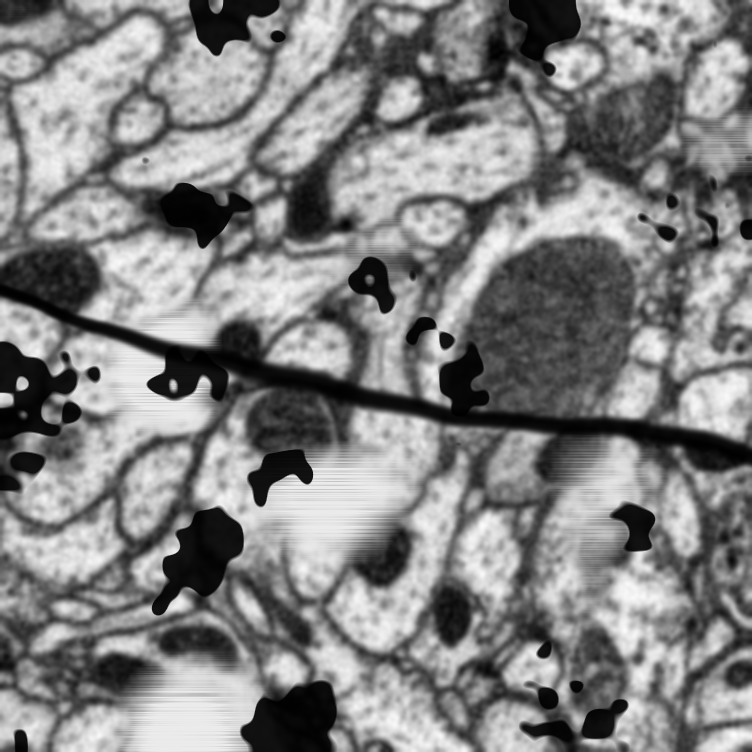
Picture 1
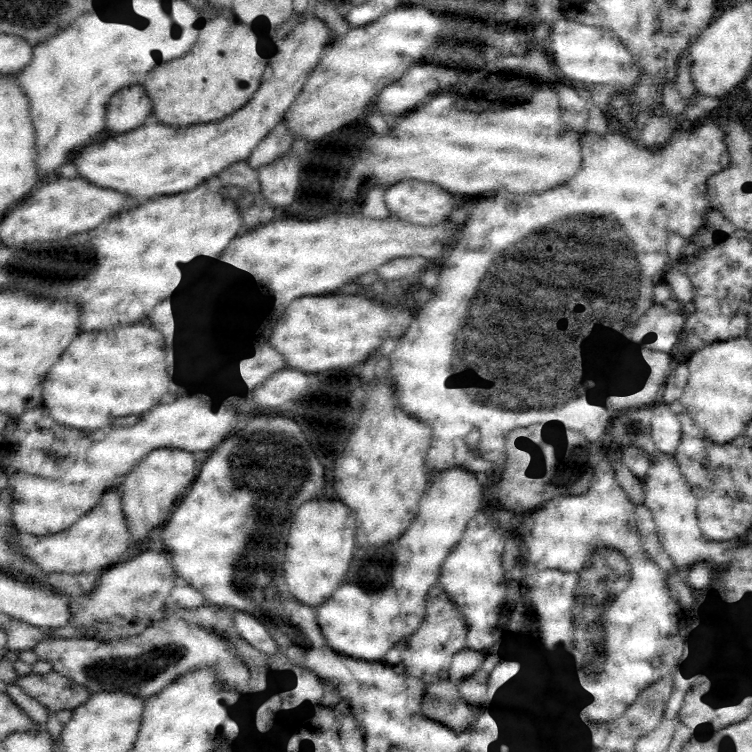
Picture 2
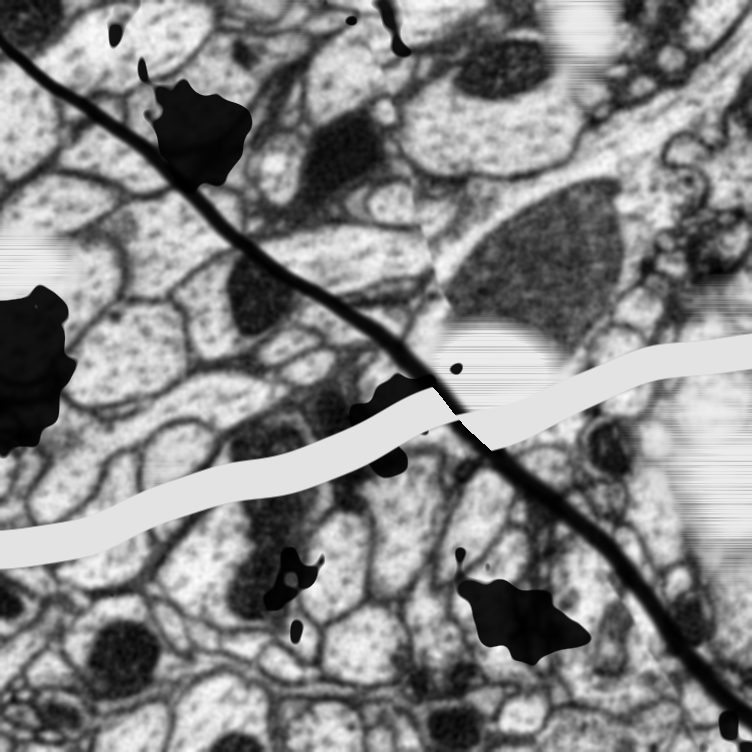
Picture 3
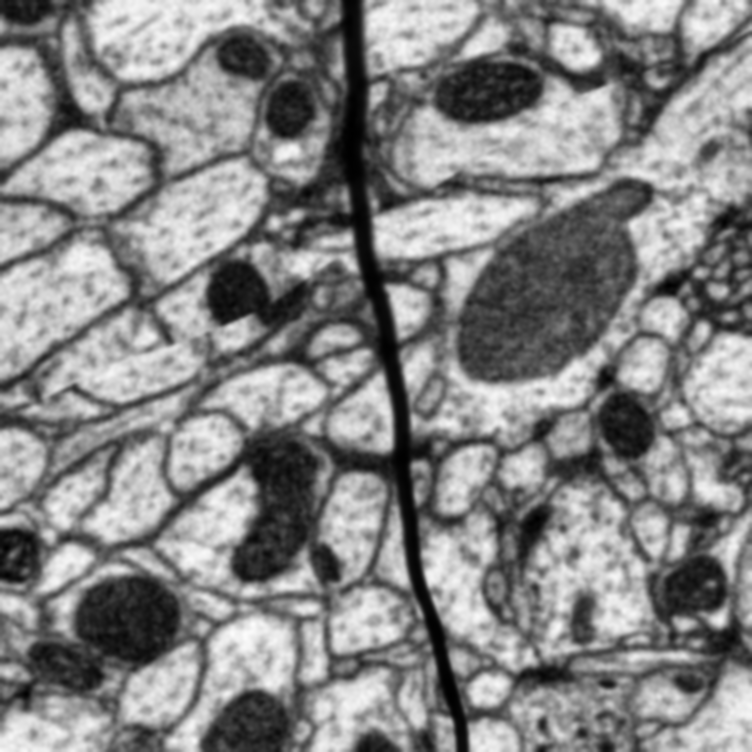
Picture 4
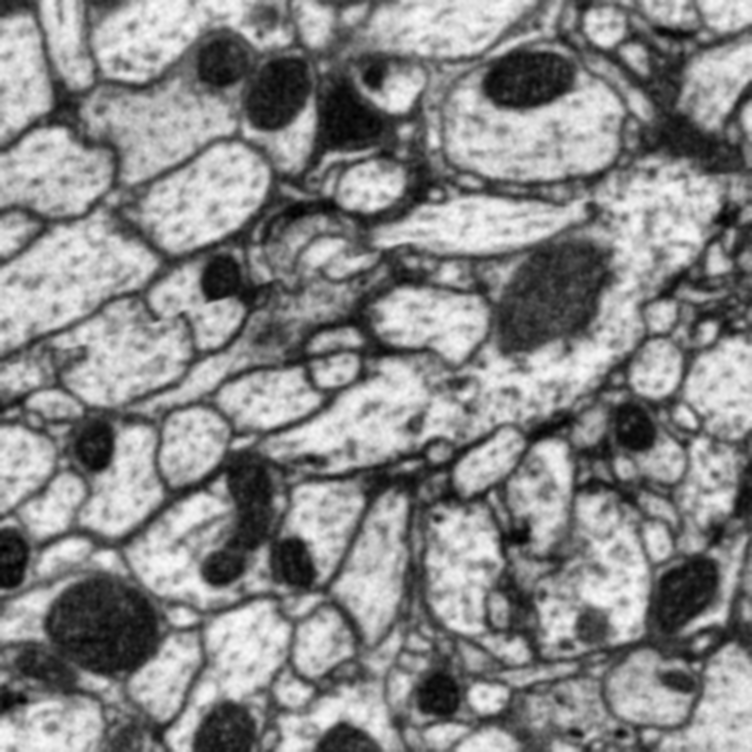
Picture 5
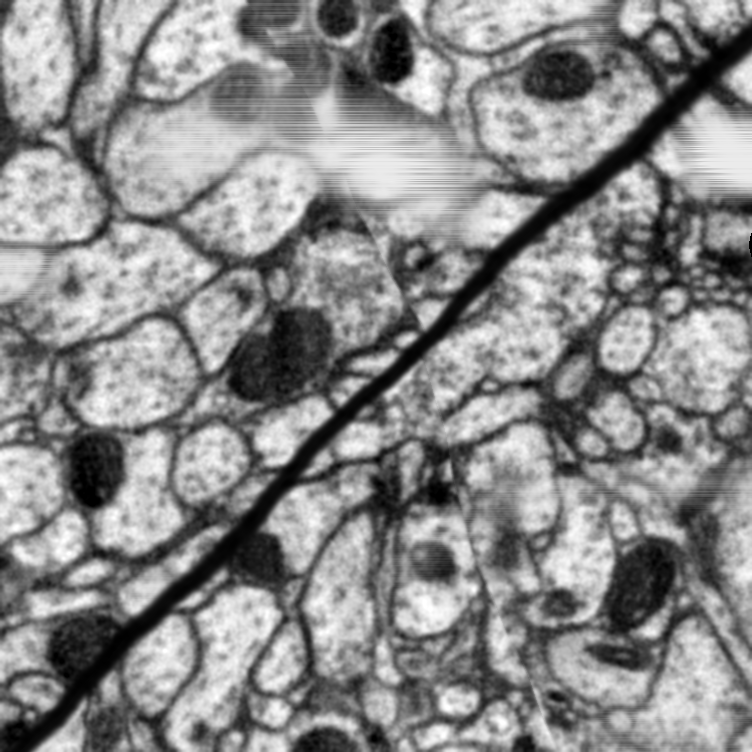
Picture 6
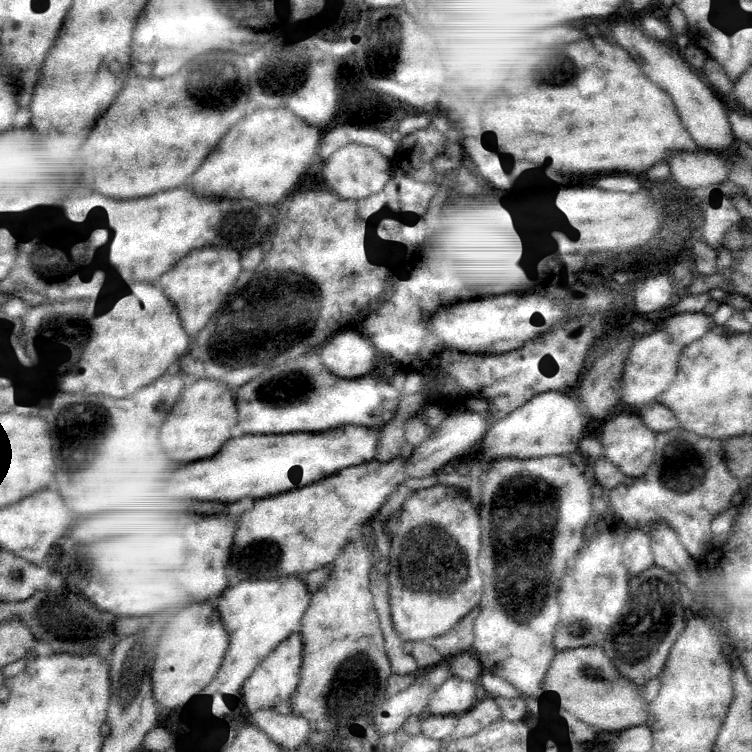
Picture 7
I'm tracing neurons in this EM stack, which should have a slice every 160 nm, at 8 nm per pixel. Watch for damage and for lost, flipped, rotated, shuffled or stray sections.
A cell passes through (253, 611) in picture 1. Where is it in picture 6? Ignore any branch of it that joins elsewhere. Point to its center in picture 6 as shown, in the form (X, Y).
(274, 713)

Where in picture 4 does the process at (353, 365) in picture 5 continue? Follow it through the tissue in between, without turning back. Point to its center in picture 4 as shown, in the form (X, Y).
(345, 371)

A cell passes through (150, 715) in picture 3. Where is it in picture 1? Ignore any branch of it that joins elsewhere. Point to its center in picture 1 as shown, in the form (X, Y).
(83, 747)

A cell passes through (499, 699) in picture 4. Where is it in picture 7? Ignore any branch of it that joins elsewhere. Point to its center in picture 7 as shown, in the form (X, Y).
(455, 697)

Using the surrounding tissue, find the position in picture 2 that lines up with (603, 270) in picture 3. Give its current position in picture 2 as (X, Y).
(621, 290)

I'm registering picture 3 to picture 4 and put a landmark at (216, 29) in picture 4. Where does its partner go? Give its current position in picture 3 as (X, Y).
(211, 30)

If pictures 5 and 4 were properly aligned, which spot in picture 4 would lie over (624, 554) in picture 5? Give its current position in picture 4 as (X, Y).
(612, 551)

